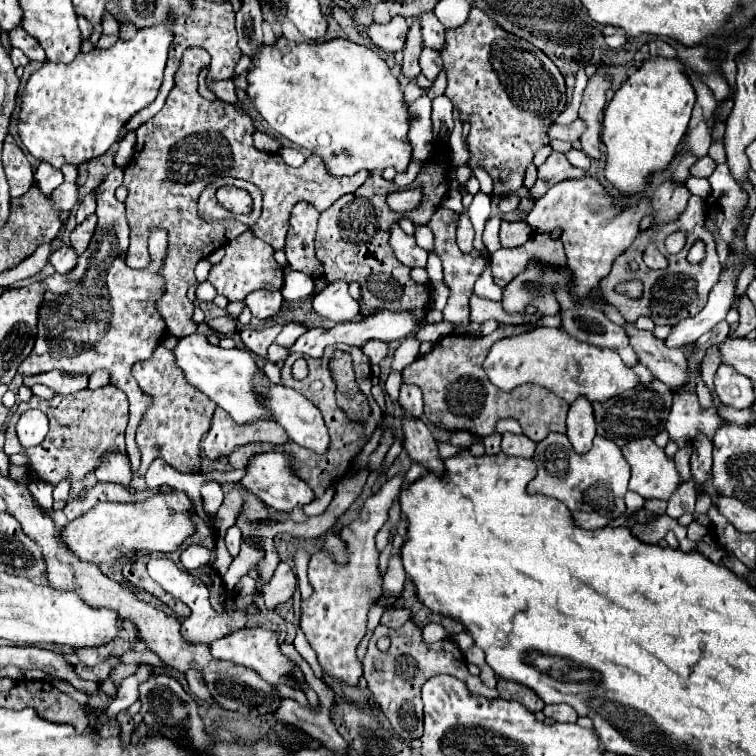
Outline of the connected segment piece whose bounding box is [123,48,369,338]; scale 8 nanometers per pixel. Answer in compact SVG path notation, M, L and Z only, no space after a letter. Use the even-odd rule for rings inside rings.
M189 48L175 72L175 86L167 96L165 106L153 120L143 124L137 134L135 152L129 164L123 168L123 184L129 188L125 200L127 220L131 226L131 244L125 254L125 264L131 268L145 268L149 264L147 232L153 226L167 228L169 232L169 254L163 264L163 276L167 290L159 302L167 332L183 338L197 332L197 324L191 322L193 302L187 298L191 286L195 286L195 266L201 258L207 258L227 240L243 234L247 228L275 250L285 244L289 228L289 216L297 202L307 202L319 212L327 210L343 194L355 192L365 180L367 172L359 172L353 178L337 178L323 168L323 160L311 154L301 168L287 166L281 156L259 152L253 146L253 120L235 106L215 100L209 102L197 92L197 71L209 66L209 56L203 48ZM221 172L221 178L241 178L256 185L263 196L261 218L255 226L245 226L239 220L205 220L197 212L199 194L207 184L213 182L213 174Z

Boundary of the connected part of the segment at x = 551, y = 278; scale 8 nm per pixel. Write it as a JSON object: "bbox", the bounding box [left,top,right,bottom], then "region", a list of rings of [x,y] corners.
{"bbox":[503,264,567,316],"region":[[[531,264],[527,272],[521,272],[511,284],[507,284],[503,294],[503,308],[507,312],[525,312],[527,304],[537,306],[539,316],[551,316],[559,312],[559,304],[553,298],[553,286],[559,284],[567,288],[567,270],[551,272],[551,268],[539,268]]]}

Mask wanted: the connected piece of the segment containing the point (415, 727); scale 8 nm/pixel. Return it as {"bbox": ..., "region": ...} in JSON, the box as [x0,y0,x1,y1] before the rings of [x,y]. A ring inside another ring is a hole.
{"bbox":[363,620,497,742],"region":[[[409,620],[405,622],[401,628],[387,628],[383,624],[379,624],[373,630],[373,636],[369,640],[367,646],[367,654],[363,658],[363,676],[367,680],[369,690],[373,692],[375,700],[379,702],[379,708],[383,710],[383,714],[389,718],[393,730],[407,742],[421,738],[423,734],[423,702],[421,702],[421,686],[437,674],[451,674],[457,676],[459,680],[463,680],[467,684],[467,688],[479,696],[485,698],[497,698],[497,690],[487,688],[479,676],[471,676],[467,672],[467,664],[465,658],[461,654],[461,650],[457,648],[457,644],[453,640],[441,640],[435,644],[427,644],[421,636],[421,628]],[[381,636],[389,636],[391,638],[391,646],[387,652],[379,652],[379,648],[375,646],[375,642]]]}

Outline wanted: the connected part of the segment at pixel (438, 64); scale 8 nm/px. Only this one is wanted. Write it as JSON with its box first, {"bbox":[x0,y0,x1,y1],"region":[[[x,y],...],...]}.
{"bbox":[419,48,443,82],"region":[[[423,48],[421,58],[419,58],[419,64],[421,64],[421,72],[423,72],[423,76],[425,76],[429,82],[435,82],[437,74],[443,70],[441,54],[435,52],[435,50],[431,50],[431,48]]]}

